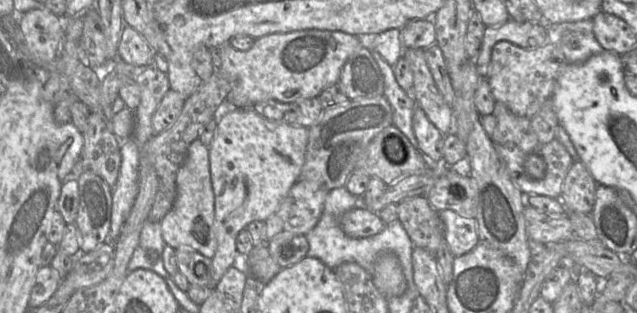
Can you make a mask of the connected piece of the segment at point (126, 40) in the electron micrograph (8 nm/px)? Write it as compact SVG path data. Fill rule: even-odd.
M129 25L122 30L117 55L135 68L144 68L155 63L156 57L154 50L144 37Z

